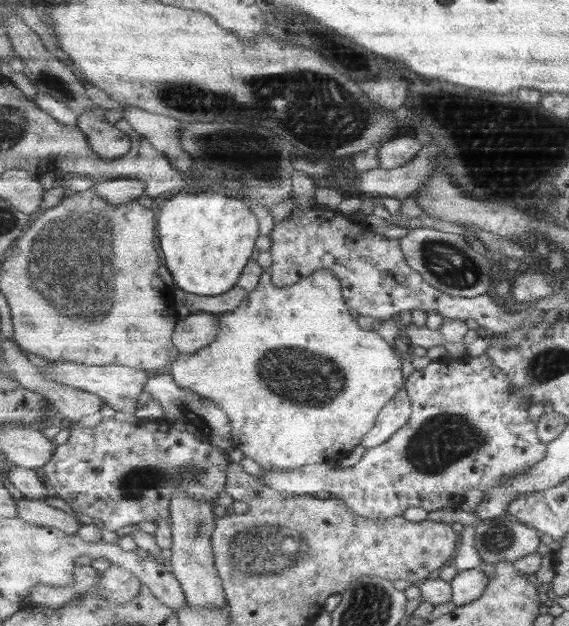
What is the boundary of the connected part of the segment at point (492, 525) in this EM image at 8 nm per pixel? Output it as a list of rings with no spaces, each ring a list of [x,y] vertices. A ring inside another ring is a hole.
[[[507,513],[503,517],[490,520],[482,520],[475,524],[475,549],[479,552],[482,561],[487,564],[497,563],[498,561],[514,562],[526,555],[531,555],[537,551],[540,544],[540,534],[531,526],[523,522],[510,518]]]

